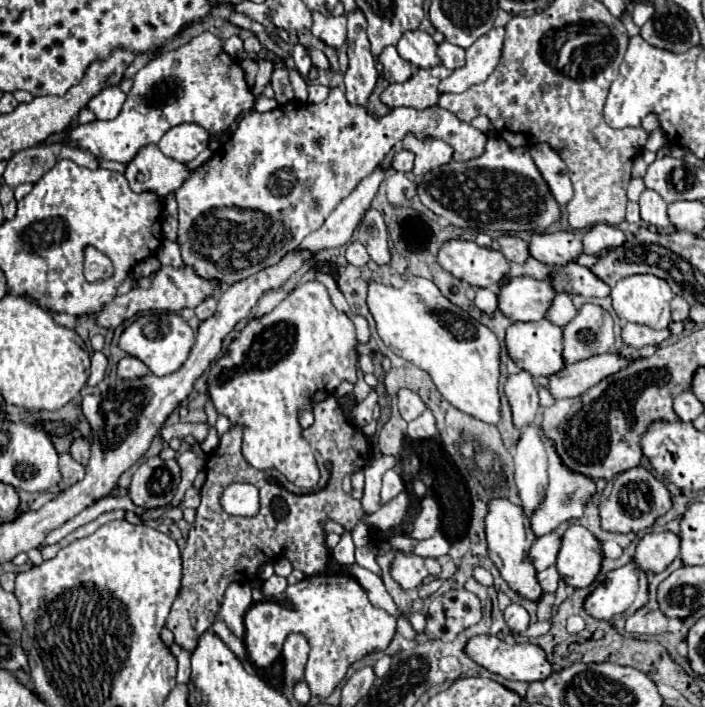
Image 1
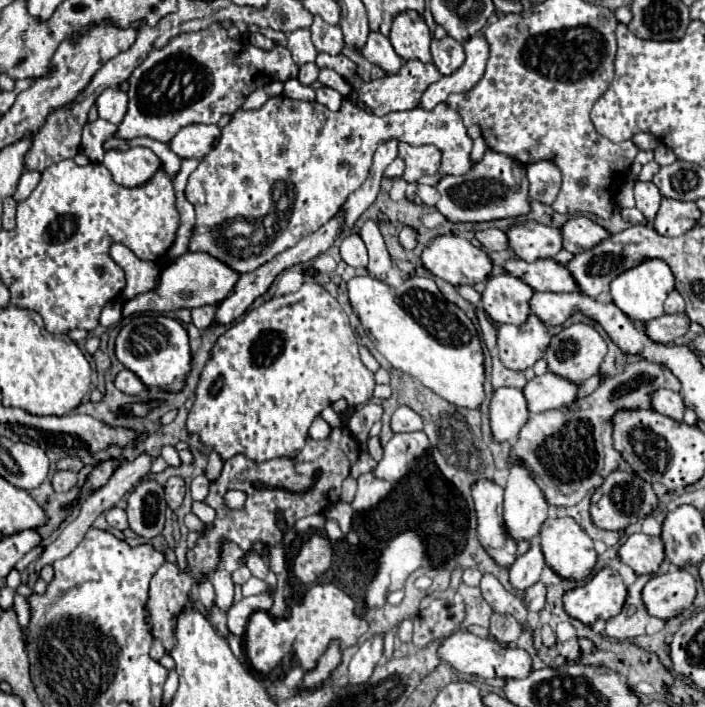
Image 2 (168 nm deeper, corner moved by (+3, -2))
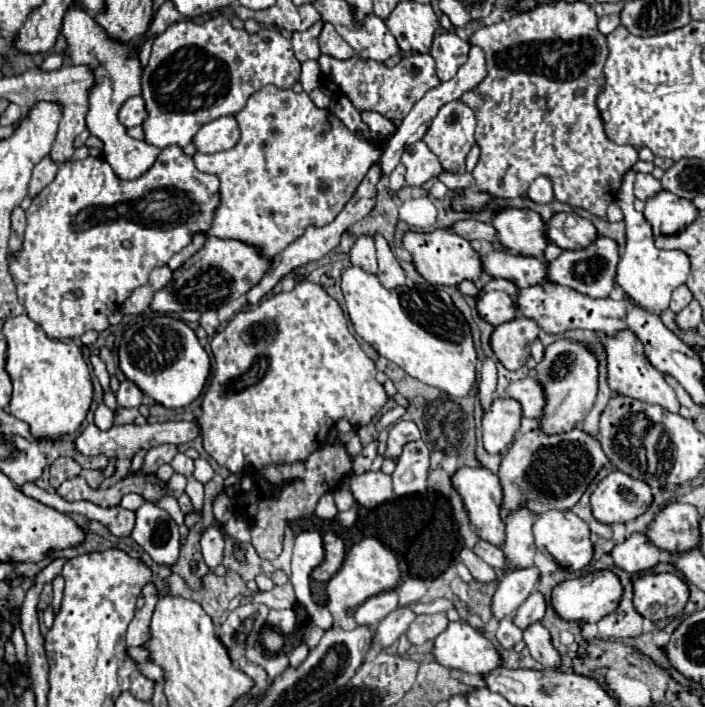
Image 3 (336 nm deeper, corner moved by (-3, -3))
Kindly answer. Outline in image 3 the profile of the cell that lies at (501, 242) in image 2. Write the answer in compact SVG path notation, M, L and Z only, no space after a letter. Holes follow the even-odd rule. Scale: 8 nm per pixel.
M465 219L465 221L459 221L453 225L453 231L457 235L461 235L463 239L467 241L473 241L473 239L483 239L483 241L497 241L497 231L493 225L487 225L487 223L481 223L477 219Z

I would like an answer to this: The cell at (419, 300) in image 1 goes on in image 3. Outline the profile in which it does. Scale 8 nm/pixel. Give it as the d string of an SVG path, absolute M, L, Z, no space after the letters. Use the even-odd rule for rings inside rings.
M361 267L343 271L341 289L357 335L373 345L381 357L453 397L469 395L477 381L477 351L469 323L443 289L431 283L385 289L377 275L365 273Z

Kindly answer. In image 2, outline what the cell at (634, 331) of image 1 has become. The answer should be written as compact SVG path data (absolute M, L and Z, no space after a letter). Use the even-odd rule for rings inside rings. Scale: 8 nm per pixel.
M663 314L661 318L653 318L647 322L647 336L655 342L669 344L683 336L689 330L687 314Z

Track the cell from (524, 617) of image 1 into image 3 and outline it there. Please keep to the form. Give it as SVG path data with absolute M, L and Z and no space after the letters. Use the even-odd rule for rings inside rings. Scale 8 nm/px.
M501 619L499 621L499 629L497 629L497 641L501 643L501 647L511 649L515 643L519 643L523 639L523 631L511 621L511 619Z

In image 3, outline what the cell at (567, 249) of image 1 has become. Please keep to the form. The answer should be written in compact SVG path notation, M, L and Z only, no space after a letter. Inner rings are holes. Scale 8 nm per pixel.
M531 209L499 211L491 223L497 229L499 243L525 257L543 257L549 239L545 221Z

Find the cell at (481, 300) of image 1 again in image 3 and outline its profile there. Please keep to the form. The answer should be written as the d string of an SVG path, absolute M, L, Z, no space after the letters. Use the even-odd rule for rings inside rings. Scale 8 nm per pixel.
M489 357L483 361L483 369L481 369L481 381L479 381L479 397L481 397L481 405L487 411L491 405L491 393L497 387L497 369L495 369L495 359Z

